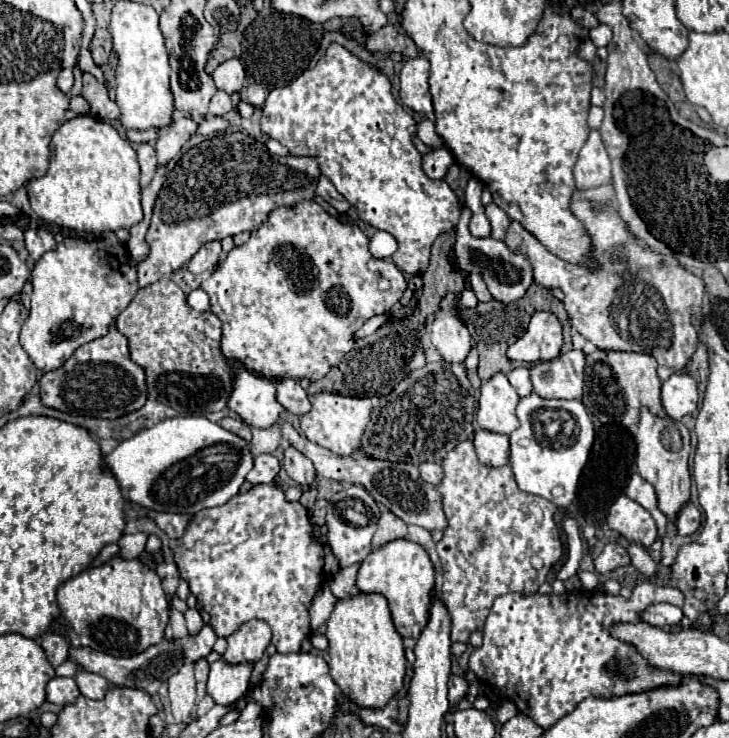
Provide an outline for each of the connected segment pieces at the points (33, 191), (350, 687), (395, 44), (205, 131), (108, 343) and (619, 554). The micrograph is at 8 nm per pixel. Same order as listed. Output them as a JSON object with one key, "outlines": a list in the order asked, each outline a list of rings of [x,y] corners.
{"outlines":[[[[77,115],[69,121],[65,121],[53,133],[49,169],[43,177],[31,179],[27,183],[27,195],[29,195],[31,209],[41,219],[45,219],[47,223],[57,223],[61,227],[69,227],[73,231],[97,235],[103,231],[129,229],[131,225],[135,225],[143,219],[137,153],[133,151],[129,141],[117,133],[117,129],[111,123],[95,119],[93,115]]],[[[357,593],[347,599],[339,599],[335,611],[327,621],[329,639],[329,671],[341,693],[361,709],[383,709],[389,699],[393,699],[403,689],[403,677],[407,669],[407,659],[403,653],[403,639],[395,631],[387,599],[379,593]]],[[[390,23],[379,29],[377,33],[371,33],[367,37],[367,49],[371,49],[371,51],[393,51],[393,53],[397,51],[409,59],[419,55],[413,39],[403,33],[397,33],[396,28]]],[[[207,117],[199,123],[199,129],[197,129],[197,135],[213,135],[213,133],[219,133],[219,131],[225,131],[227,129],[227,121],[223,117]]],[[[111,325],[105,337],[81,345],[65,361],[65,365],[61,365],[61,369],[43,373],[39,385],[43,405],[71,415],[117,419],[121,415],[137,411],[147,401],[145,371],[131,361],[127,339],[117,331],[115,325]]],[[[607,543],[603,553],[595,559],[595,569],[599,573],[609,573],[609,571],[613,571],[617,567],[627,567],[627,565],[631,565],[629,553],[619,543]]]]}

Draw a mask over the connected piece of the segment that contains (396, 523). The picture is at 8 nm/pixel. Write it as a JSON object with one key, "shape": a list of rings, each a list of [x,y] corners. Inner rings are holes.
{"shape":[[[391,511],[381,513],[381,519],[377,523],[377,531],[373,537],[373,549],[393,541],[393,539],[405,539],[407,537],[407,523],[401,521],[397,515]]]}

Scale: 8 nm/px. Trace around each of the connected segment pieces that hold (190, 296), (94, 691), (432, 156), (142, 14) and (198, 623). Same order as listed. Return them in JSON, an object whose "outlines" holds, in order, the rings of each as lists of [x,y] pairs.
{"outlines":[[[[193,289],[187,293],[187,305],[197,309],[197,311],[209,311],[209,295],[203,289]]],[[[83,669],[75,673],[75,681],[77,681],[81,693],[89,699],[101,699],[101,697],[105,697],[105,693],[109,689],[107,679],[103,679],[101,675],[95,675],[95,673],[87,673]]],[[[439,147],[439,149],[423,155],[423,171],[431,179],[443,179],[451,163],[453,163],[453,155],[445,147]]],[[[117,1],[111,15],[109,33],[113,49],[119,55],[117,77],[117,99],[121,109],[123,129],[165,129],[173,121],[173,95],[169,89],[169,57],[165,51],[165,39],[159,31],[159,15],[153,7],[133,1]]],[[[189,609],[189,611],[185,613],[185,619],[187,619],[187,629],[189,629],[189,633],[191,633],[191,635],[197,635],[197,633],[201,631],[201,627],[203,627],[203,621],[201,621],[199,611],[197,611],[197,609]]]]}

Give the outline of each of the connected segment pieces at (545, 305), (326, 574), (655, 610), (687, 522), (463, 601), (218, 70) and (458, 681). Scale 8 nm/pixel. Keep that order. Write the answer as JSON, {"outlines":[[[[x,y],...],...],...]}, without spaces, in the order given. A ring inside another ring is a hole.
{"outlines":[[[[533,283],[533,285],[527,289],[525,297],[521,297],[519,301],[513,301],[513,303],[509,303],[509,305],[505,305],[505,303],[501,303],[501,301],[491,301],[491,319],[485,319],[487,313],[489,313],[489,305],[485,305],[485,303],[479,305],[479,307],[475,307],[473,311],[471,311],[471,309],[465,309],[461,303],[457,305],[457,313],[459,313],[461,321],[465,321],[465,327],[469,329],[473,341],[477,343],[477,351],[479,351],[479,369],[477,369],[477,373],[479,373],[479,377],[481,377],[483,381],[491,379],[495,373],[509,373],[509,371],[513,369],[513,361],[505,355],[505,351],[507,351],[507,347],[509,347],[515,339],[519,339],[519,337],[525,333],[531,315],[533,315],[535,311],[539,311],[539,309],[551,311],[551,313],[555,313],[555,315],[561,319],[561,323],[563,323],[565,327],[563,327],[563,344],[560,354],[562,355],[570,351],[573,348],[570,333],[571,325],[569,325],[569,321],[567,321],[565,307],[561,305],[559,299],[555,299],[555,297],[551,295],[549,289],[545,289],[545,287],[537,285],[537,283]]],[[[279,483],[253,485],[247,493],[237,493],[225,505],[203,509],[193,515],[189,529],[177,539],[179,551],[173,555],[181,579],[189,583],[191,593],[203,611],[211,617],[211,627],[217,637],[229,637],[243,623],[263,619],[273,631],[273,645],[279,653],[295,653],[301,641],[309,637],[307,603],[313,601],[319,585],[335,575],[341,567],[329,549],[325,525],[313,527],[309,511],[299,501],[287,501],[285,489]]],[[[669,603],[649,605],[649,609],[641,611],[641,619],[649,625],[655,625],[655,627],[663,627],[663,625],[673,627],[673,625],[681,623],[681,617],[683,617],[683,611],[675,605],[669,605]]],[[[687,505],[681,513],[679,513],[679,519],[677,519],[677,533],[681,537],[687,537],[687,535],[693,535],[701,525],[701,513],[697,511],[695,505]]],[[[461,441],[461,445],[455,445],[447,453],[447,457],[441,461],[441,469],[443,469],[443,479],[437,485],[437,491],[441,493],[443,511],[447,517],[443,539],[437,543],[437,553],[443,565],[441,599],[445,601],[453,619],[451,639],[469,639],[473,631],[483,629],[489,609],[499,595],[505,595],[505,593],[533,595],[545,583],[549,569],[563,555],[559,529],[553,521],[553,513],[557,511],[557,507],[549,499],[521,491],[515,483],[515,477],[509,465],[503,465],[503,467],[481,465],[477,461],[475,447],[471,441]],[[533,557],[539,557],[543,561],[541,569],[533,567],[531,563]]],[[[227,59],[221,65],[217,65],[213,71],[213,81],[219,89],[227,91],[229,95],[235,91],[239,93],[243,87],[243,81],[245,81],[245,69],[243,69],[241,61],[239,59]]],[[[451,673],[451,675],[449,675],[449,701],[451,701],[453,705],[457,705],[459,699],[465,697],[467,687],[469,687],[469,683],[467,683],[461,675]]]]}

